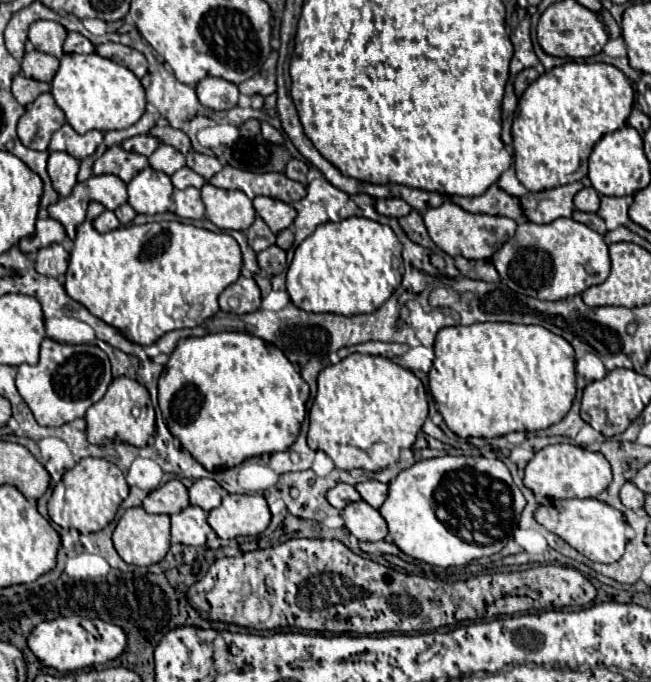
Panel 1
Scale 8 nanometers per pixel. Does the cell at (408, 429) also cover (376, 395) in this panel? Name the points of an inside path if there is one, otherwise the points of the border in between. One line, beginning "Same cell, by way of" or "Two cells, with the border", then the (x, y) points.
Same cell, by way of (397, 412)

